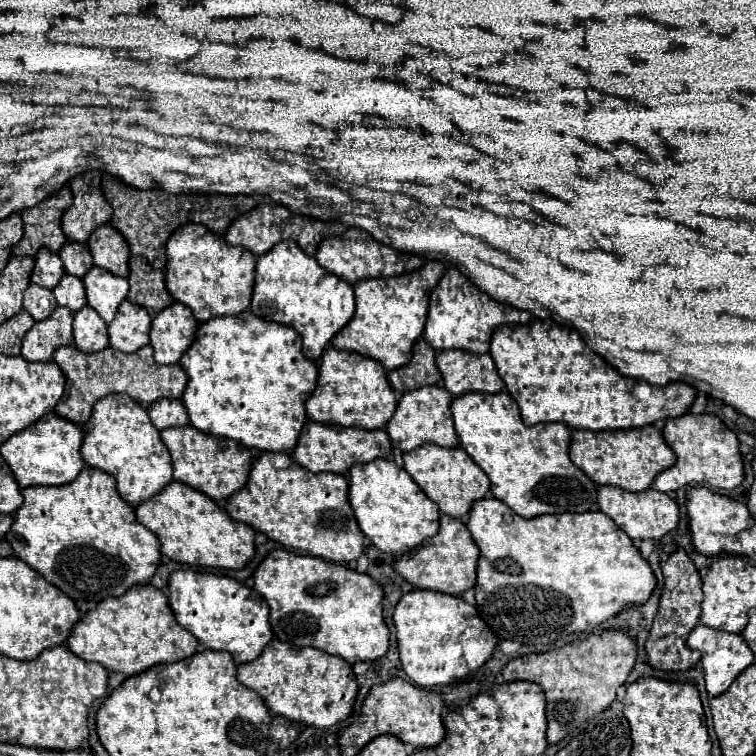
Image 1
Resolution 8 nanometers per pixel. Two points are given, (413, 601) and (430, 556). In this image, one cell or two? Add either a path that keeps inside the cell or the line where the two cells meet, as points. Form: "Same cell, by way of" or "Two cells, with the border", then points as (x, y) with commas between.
Two cells, with the border (414, 589), (434, 590), (435, 592), (442, 592), (443, 594), (460, 596)

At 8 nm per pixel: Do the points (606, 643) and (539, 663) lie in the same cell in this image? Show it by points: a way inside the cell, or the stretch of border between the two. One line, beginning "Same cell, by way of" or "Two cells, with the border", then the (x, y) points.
Same cell, by way of (588, 645)

